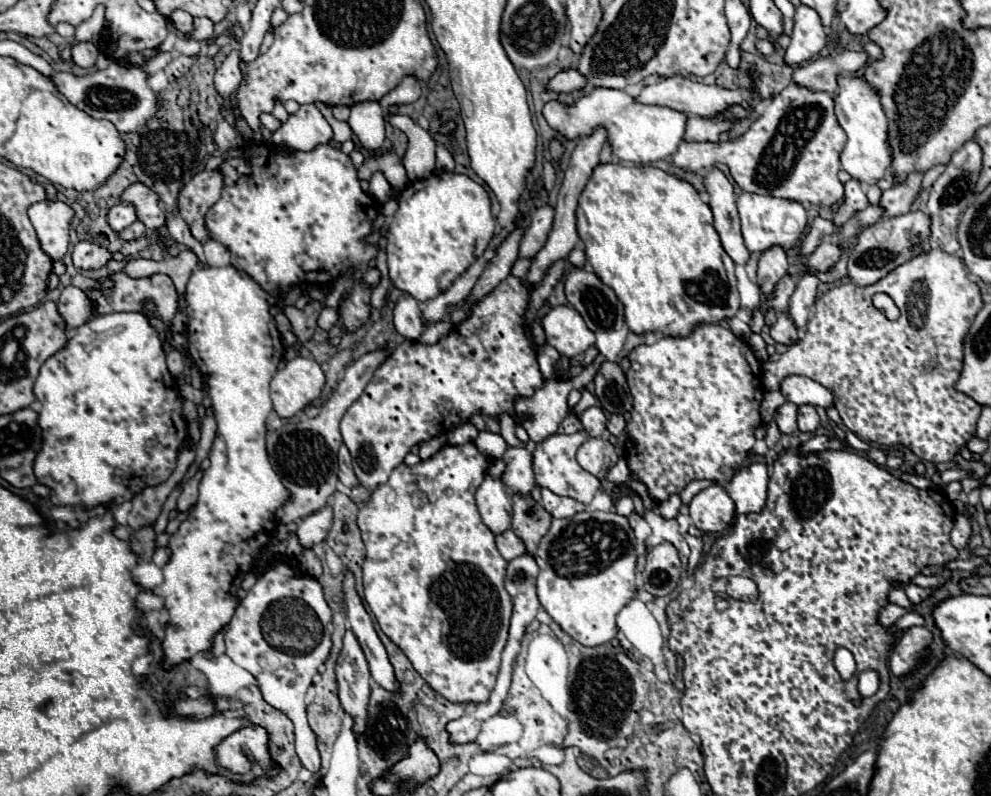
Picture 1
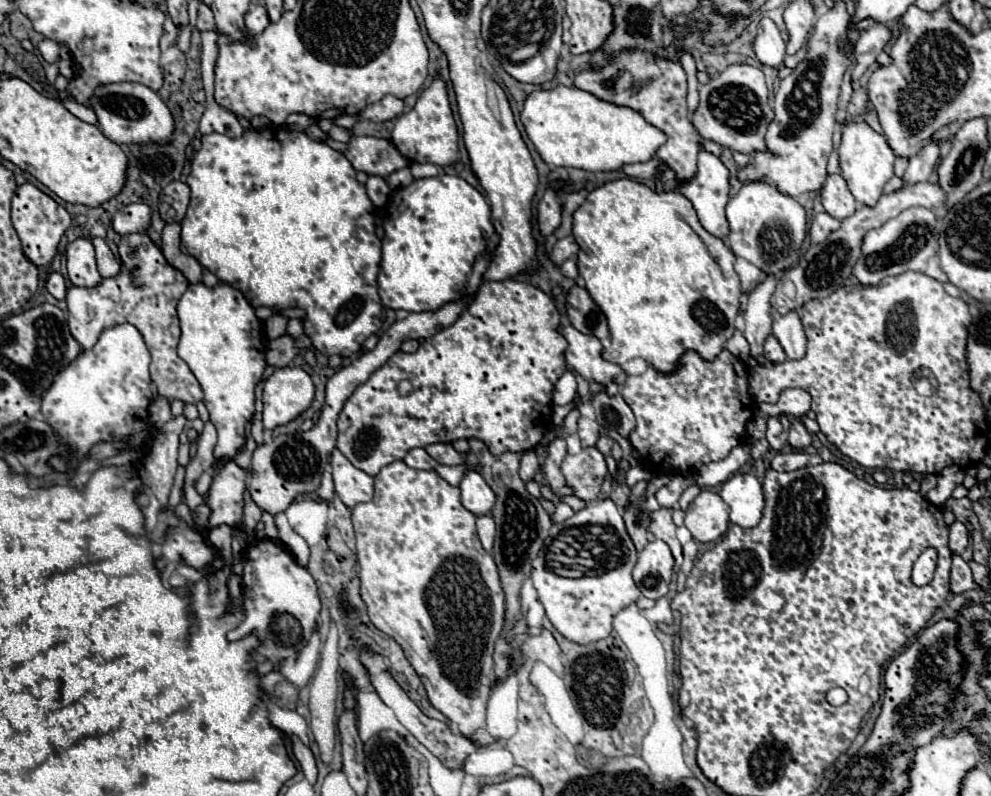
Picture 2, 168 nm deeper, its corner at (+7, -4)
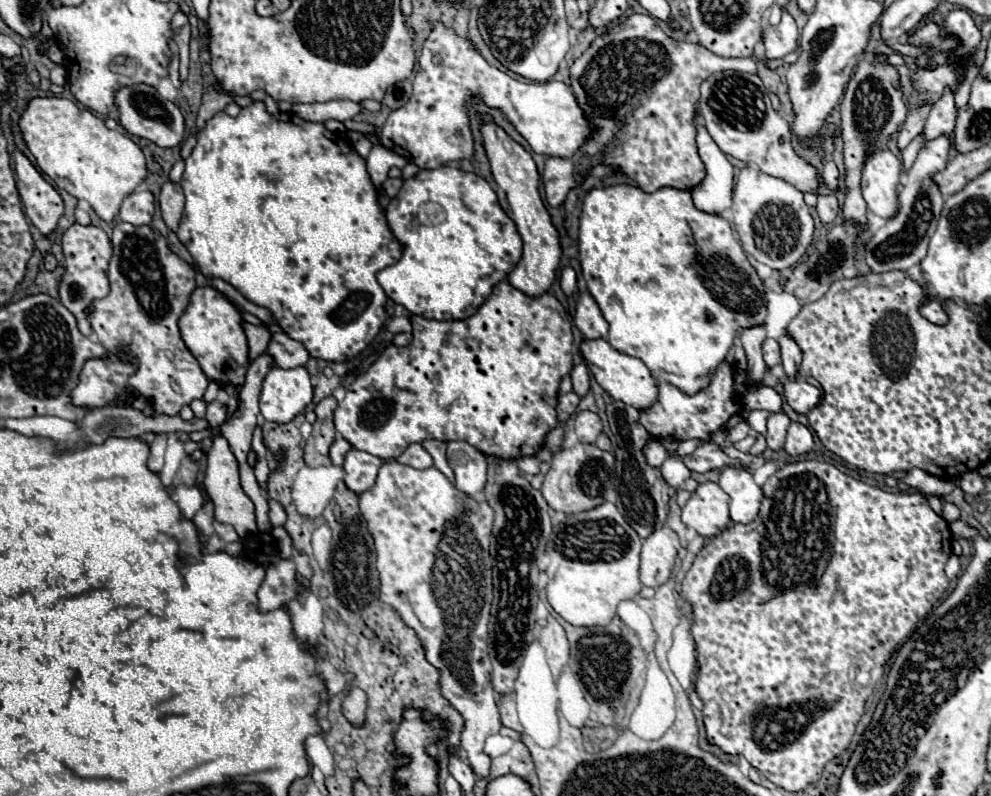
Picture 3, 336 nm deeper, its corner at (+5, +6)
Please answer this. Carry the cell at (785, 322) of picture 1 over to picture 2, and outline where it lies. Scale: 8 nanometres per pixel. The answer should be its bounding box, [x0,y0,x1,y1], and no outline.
[764,335,786,363]

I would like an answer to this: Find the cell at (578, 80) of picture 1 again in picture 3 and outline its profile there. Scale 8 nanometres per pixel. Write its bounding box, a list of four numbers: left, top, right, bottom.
[542,15,758,207]

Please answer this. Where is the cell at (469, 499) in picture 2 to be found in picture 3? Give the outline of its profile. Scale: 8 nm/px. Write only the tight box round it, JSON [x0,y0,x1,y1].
[446,441,486,495]

